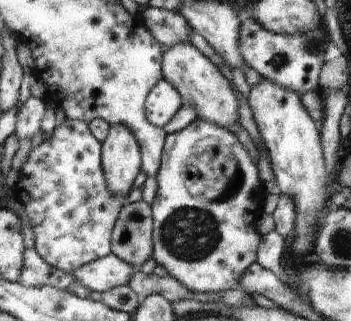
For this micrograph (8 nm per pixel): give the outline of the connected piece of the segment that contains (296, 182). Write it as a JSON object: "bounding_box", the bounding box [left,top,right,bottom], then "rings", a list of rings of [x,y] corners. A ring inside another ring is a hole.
{"bounding_box":[248,79,330,255],"rings":[[[265,79],[252,87],[248,103],[263,144],[269,152],[279,191],[281,195],[289,197],[295,205],[293,254],[305,255],[313,249],[315,243],[315,223],[327,203],[325,185],[330,176],[326,169],[319,129],[315,127],[309,111],[301,105],[299,97]]]}

